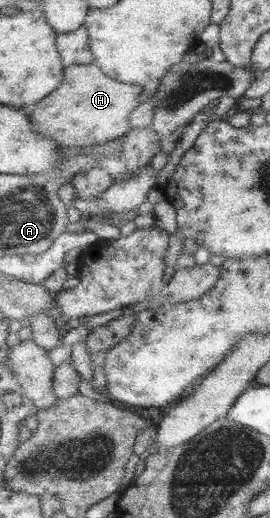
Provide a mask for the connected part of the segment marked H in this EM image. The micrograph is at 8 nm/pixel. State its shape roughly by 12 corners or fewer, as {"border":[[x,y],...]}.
{"border":[[96,63],[28,106],[61,147],[125,137],[144,87]]}

